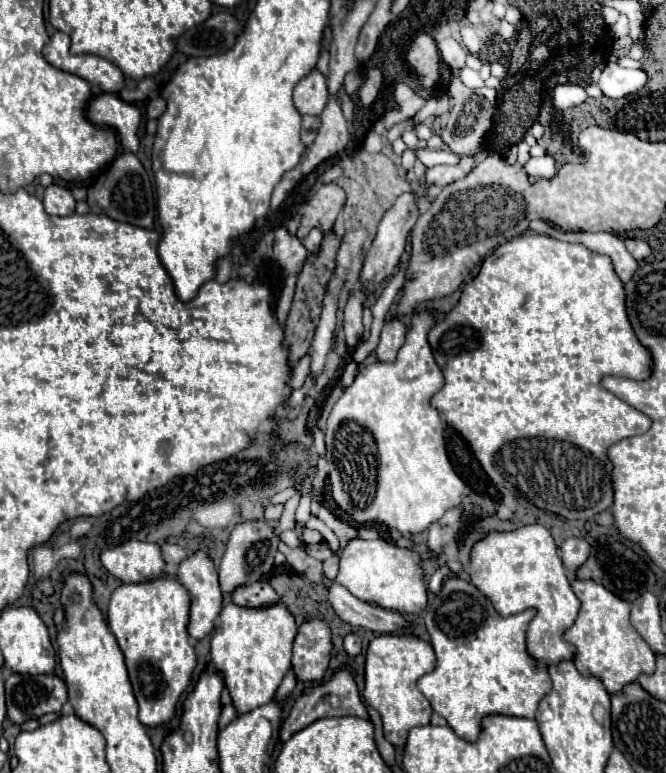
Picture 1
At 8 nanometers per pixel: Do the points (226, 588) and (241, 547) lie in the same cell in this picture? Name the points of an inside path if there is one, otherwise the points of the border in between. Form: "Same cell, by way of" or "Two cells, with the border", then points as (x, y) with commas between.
Same cell, by way of (236, 568)

